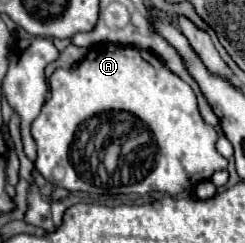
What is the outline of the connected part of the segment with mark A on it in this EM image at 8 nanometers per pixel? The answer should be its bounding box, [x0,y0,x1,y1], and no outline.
[31,43,227,195]

